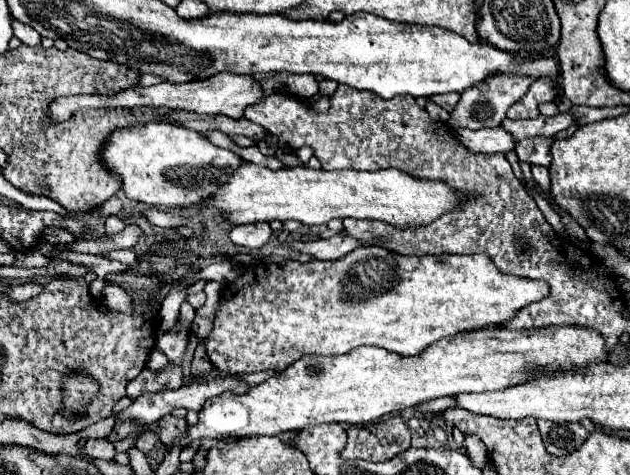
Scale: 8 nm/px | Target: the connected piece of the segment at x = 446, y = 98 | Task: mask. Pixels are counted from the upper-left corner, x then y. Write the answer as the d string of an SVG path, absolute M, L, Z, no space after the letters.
M445 93L445 95L433 95L433 97L429 97L433 103L437 103L437 105L441 105L447 113L451 113L453 109L455 109L455 105L457 105L457 101L459 101L459 93Z

